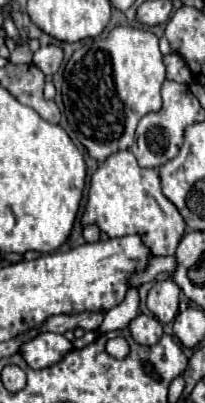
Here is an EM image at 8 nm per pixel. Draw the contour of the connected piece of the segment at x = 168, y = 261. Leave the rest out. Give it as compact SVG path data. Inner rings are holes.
M155 256L145 272L137 272L137 276L133 276L133 284L151 282L151 280L155 280L155 276L161 274L161 272L173 274L175 268L177 268L177 258L175 258L175 256Z

